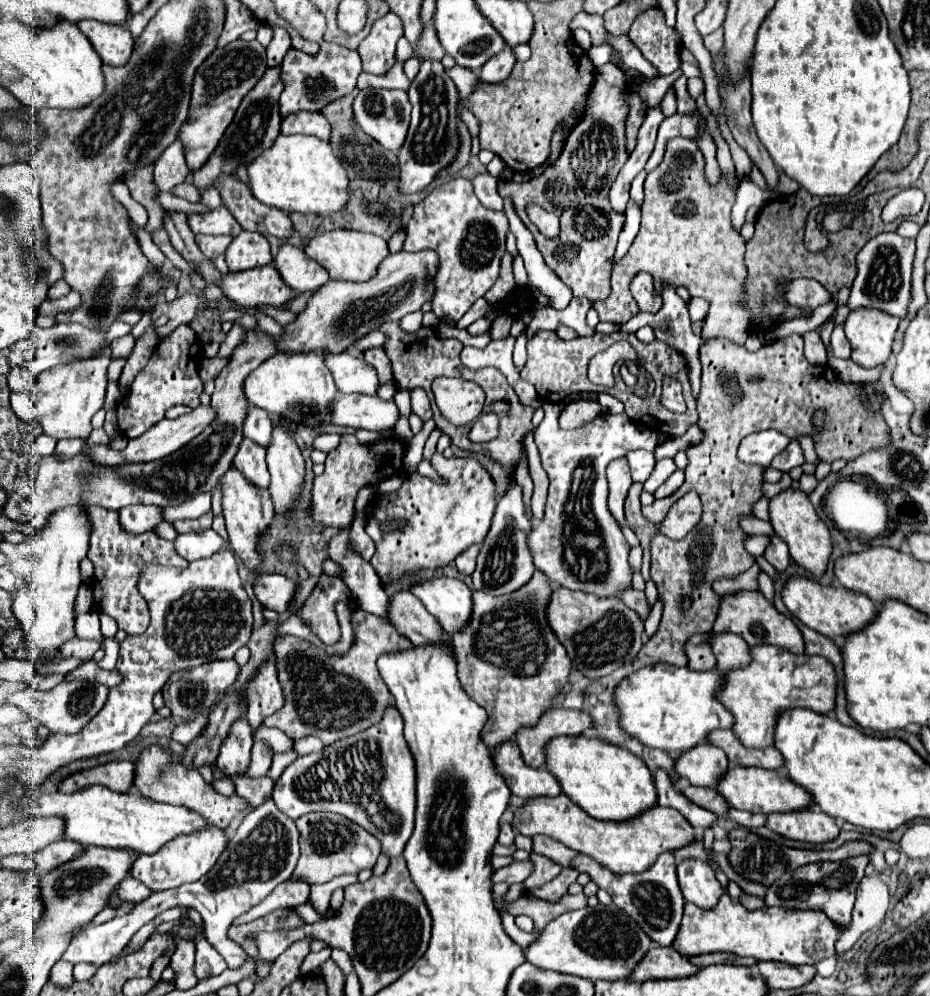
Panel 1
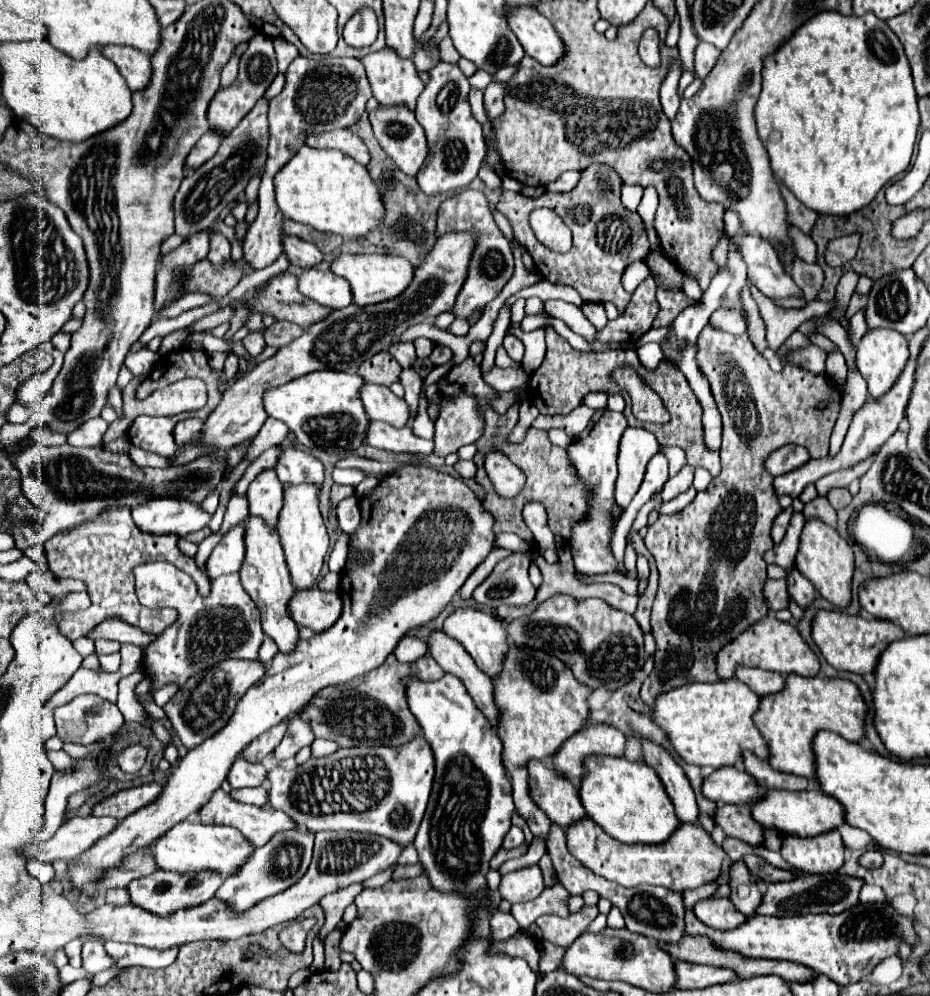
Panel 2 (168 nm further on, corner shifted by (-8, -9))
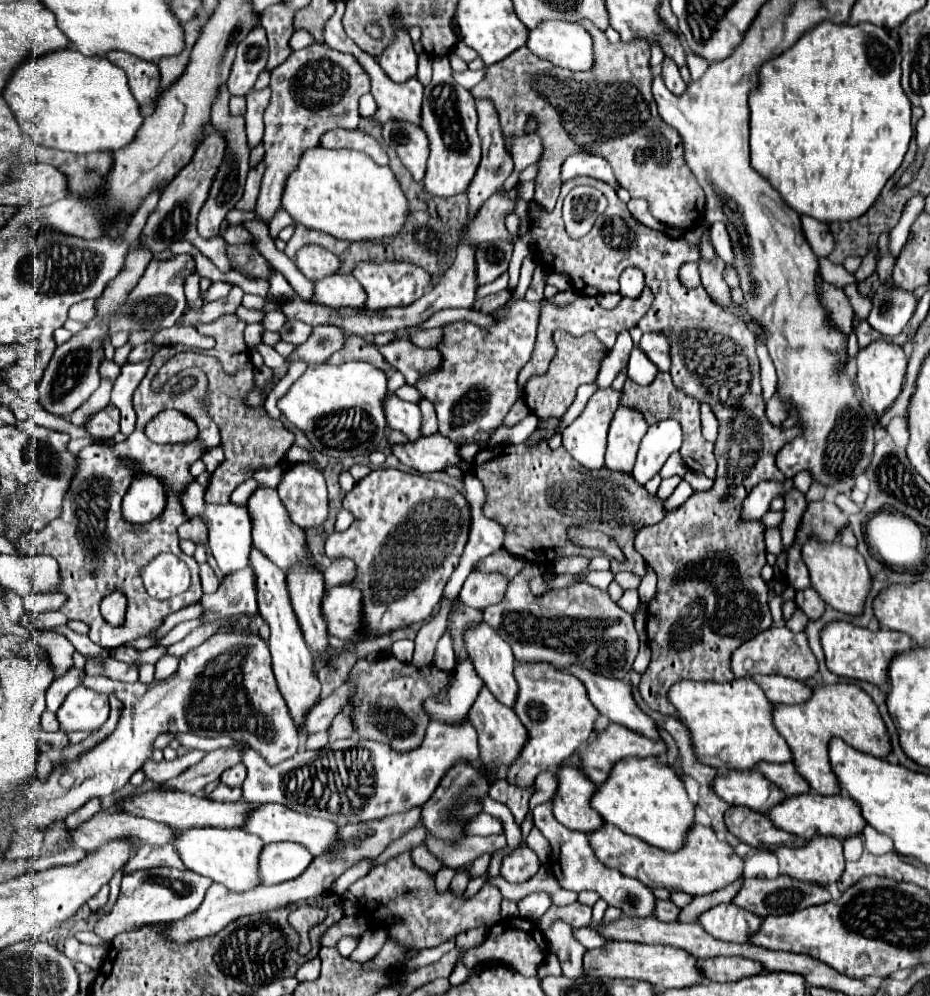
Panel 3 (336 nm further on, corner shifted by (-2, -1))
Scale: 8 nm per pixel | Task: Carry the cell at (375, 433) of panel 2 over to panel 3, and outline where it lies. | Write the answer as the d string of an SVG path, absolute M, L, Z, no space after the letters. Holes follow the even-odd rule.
M440 433L422 437L416 443L404 443L392 447L392 453L410 469L420 473L434 473L444 471L446 467L458 467L462 457L458 455L460 445L450 443L450 439L442 437Z

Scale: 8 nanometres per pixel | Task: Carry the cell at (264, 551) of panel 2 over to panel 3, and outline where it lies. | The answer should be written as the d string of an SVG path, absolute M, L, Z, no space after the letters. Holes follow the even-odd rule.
M252 549L252 553L250 553L250 567L256 573L256 591L258 591L260 615L270 625L270 631L272 631L268 645L270 645L270 653L272 653L272 669L274 669L274 675L276 675L276 683L278 683L282 697L286 699L288 711L294 719L298 733L304 735L306 715L318 703L320 689L322 689L322 685L316 677L314 655L306 647L302 631L298 627L298 619L292 611L292 605L290 605L290 599L288 599L286 575L278 567L274 567L274 563L270 563L258 549Z

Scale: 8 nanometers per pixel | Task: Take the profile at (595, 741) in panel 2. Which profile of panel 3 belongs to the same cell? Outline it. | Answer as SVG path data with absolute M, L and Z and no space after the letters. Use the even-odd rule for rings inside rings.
M610 723L604 731L598 731L594 733L594 737L590 739L590 743L586 745L586 751L582 753L582 771L596 783L596 785L602 785L608 777L610 777L610 771L614 767L616 761L624 759L624 757L662 757L668 753L668 747L666 743L660 739L660 741L654 741L654 739L646 739L644 735L636 735L636 731L630 731L628 727L618 727L618 723Z

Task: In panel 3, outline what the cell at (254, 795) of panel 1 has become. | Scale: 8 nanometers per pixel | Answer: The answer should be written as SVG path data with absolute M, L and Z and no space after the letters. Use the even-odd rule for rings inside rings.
M218 785L210 795L206 795L212 801L242 801L242 789L232 789L226 785Z

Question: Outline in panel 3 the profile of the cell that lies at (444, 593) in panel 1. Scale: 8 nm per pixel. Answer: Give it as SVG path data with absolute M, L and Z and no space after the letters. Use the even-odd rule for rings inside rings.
M480 623L476 627L470 627L466 631L466 649L468 649L468 655L472 657L474 665L476 665L476 671L478 675L482 675L486 687L492 691L492 695L506 707L514 707L514 699L518 697L518 683L514 679L514 665L516 665L516 659L510 651L510 645L498 637L498 633L488 627L486 623Z

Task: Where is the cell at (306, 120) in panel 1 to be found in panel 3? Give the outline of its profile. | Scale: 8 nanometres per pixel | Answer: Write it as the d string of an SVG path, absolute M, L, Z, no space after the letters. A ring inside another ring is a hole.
M346 129L328 131L322 137L322 147L326 147L326 149L354 149L354 151L364 151L378 165L388 165L388 155L380 147L380 143L374 137L370 137L368 133L360 131L360 129L354 129L354 131L346 131Z

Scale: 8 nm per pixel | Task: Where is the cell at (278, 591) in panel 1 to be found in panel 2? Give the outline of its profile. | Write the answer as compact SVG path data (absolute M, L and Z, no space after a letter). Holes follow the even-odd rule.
M318 587L312 591L294 591L288 601L288 613L300 627L310 627L320 633L326 631L342 611L342 599L338 593L324 593Z

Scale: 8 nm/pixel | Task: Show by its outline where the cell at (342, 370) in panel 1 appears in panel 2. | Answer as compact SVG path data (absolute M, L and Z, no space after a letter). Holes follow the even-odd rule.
M364 383L360 389L360 401L370 419L380 419L390 425L402 427L410 419L410 409L404 399L398 399L386 385Z

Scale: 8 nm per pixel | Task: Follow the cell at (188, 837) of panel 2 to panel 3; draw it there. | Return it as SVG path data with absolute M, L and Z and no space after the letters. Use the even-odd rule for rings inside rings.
M204 827L204 829L188 829L180 831L174 847L184 861L184 865L214 883L224 885L230 891L242 893L256 889L258 883L258 853L262 853L264 841L258 835L252 835L244 829L218 829L218 827Z

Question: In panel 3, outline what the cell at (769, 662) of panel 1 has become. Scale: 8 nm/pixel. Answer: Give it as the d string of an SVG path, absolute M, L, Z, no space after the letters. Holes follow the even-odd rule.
M850 683L816 687L812 699L802 705L776 705L774 725L796 755L794 759L796 769L810 783L812 791L820 795L842 793L842 787L838 787L838 779L830 767L830 757L828 757L828 743L832 737L840 737L850 747L880 759L886 759L892 751L890 735L880 717L876 703L858 685L850 685Z

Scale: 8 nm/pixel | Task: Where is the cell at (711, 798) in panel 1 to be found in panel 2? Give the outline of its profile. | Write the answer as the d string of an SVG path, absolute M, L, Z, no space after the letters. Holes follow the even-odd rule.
M748 805L716 807L714 823L722 827L728 837L736 837L750 845L762 845L762 825L752 819Z

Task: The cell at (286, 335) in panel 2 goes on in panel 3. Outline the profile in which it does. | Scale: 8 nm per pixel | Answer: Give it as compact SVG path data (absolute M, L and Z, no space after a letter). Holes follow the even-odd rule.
M286 321L286 325L280 331L280 337L282 337L282 341L298 345L298 343L304 343L308 339L310 329L312 327L306 325L306 323L302 323L302 321Z

